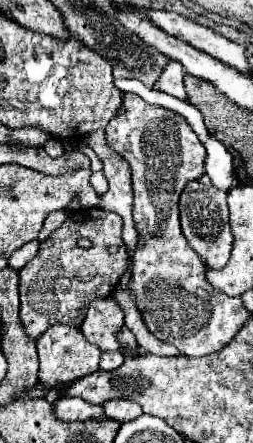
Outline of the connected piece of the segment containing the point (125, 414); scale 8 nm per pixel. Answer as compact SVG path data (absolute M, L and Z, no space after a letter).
M114 399L114 401L106 401L104 405L104 413L108 419L116 419L116 421L132 421L134 417L142 415L142 407L134 401L128 399Z

